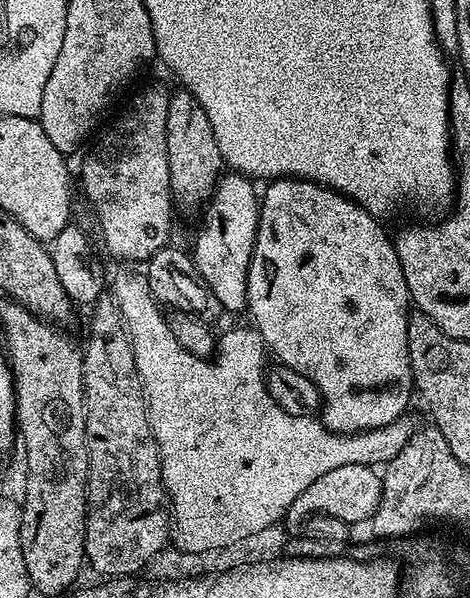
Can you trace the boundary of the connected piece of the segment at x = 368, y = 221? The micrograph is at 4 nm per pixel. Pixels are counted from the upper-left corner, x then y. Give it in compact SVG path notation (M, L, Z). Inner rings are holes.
M279 177L271 180L267 185L270 186L267 187L266 194L263 192L260 197L258 234L248 267L246 304L248 313L254 316L253 328L257 329L267 350L273 356L274 353L278 356L275 358L281 364L312 379L324 402L320 409L320 420L327 429L347 435L365 433L370 429L382 429L407 412L406 404L410 401L410 393L412 397L412 378L408 359L408 319L412 312L412 302L391 234L388 235L382 230L383 222L373 213L369 213L367 209L361 209L352 197L345 197L343 193L330 189L327 185L319 185L316 181L303 181L296 177Z

